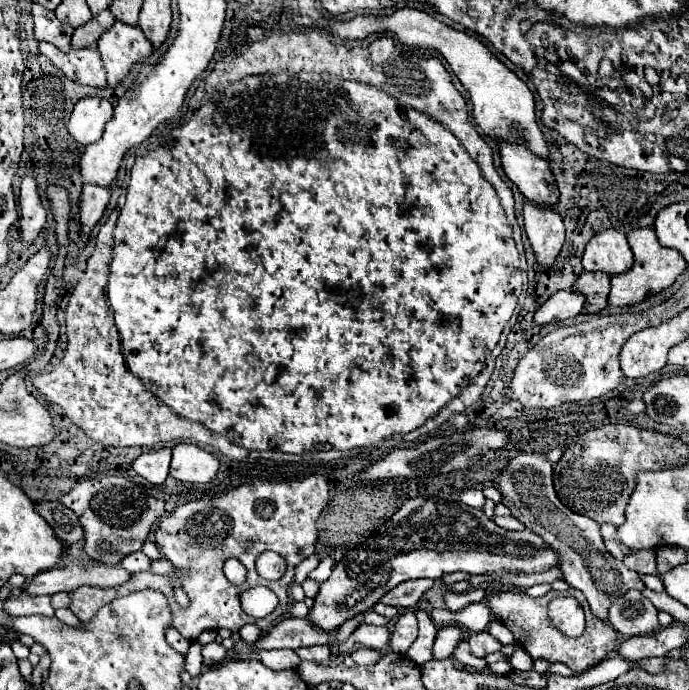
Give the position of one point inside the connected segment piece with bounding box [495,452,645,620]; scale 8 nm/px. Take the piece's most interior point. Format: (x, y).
(527, 483)

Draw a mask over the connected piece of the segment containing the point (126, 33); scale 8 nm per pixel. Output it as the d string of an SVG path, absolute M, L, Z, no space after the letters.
M115 24L103 32L97 42L97 48L103 56L105 70L107 70L107 86L115 88L131 70L131 66L153 52L153 44L141 32L139 26Z

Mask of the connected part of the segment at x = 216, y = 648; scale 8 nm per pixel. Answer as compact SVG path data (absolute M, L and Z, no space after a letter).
M211 642L211 644L203 646L203 664L207 668L213 668L213 666L223 664L225 662L225 656L227 656L227 650L219 642Z

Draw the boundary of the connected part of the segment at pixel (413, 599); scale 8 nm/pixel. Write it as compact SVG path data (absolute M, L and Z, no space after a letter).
M415 579L405 582L405 584L399 584L397 588L393 588L391 592L387 592L381 602L385 604L391 604L395 608L413 608L419 598L433 586L433 579Z

